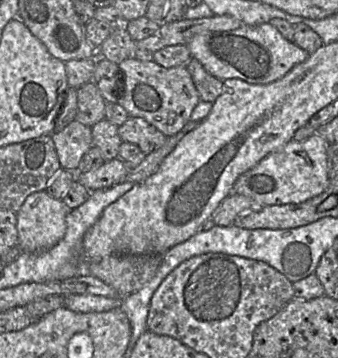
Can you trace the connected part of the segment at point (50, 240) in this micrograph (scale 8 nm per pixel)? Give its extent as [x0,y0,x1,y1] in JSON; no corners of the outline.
[16,191,70,253]

